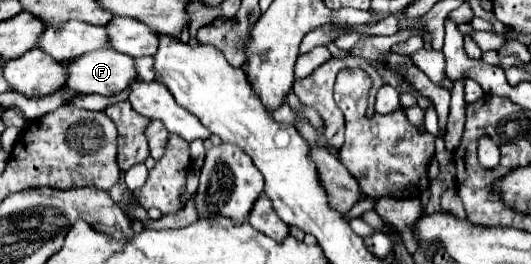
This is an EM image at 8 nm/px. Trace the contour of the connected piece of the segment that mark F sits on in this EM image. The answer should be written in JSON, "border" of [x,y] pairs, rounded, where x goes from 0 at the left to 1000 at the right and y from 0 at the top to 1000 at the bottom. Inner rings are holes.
{"border":[[[215,182],[166,197],[151,220],[128,235],[132,295],[128,333],[154,356],[192,356],[215,364],[241,333],[241,318],[260,288],[252,220],[215,197]]]}

